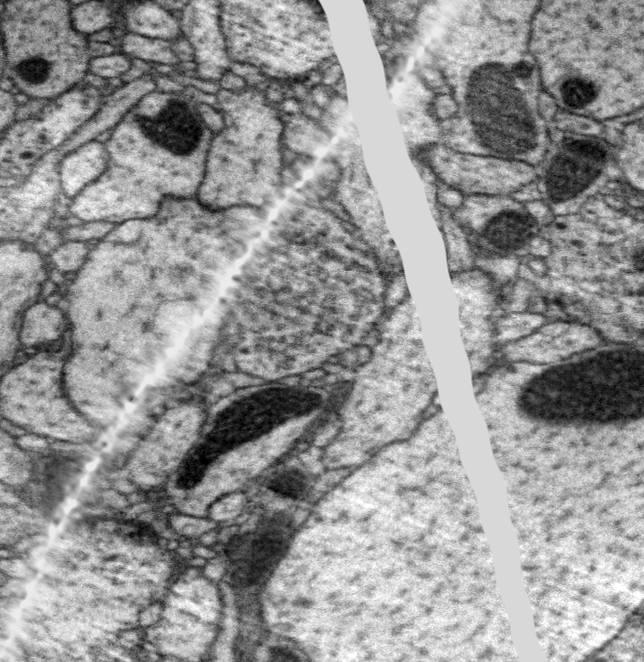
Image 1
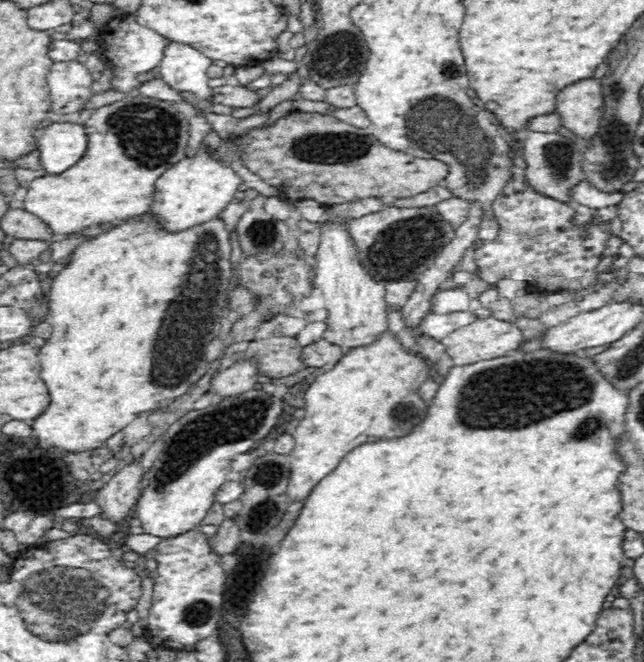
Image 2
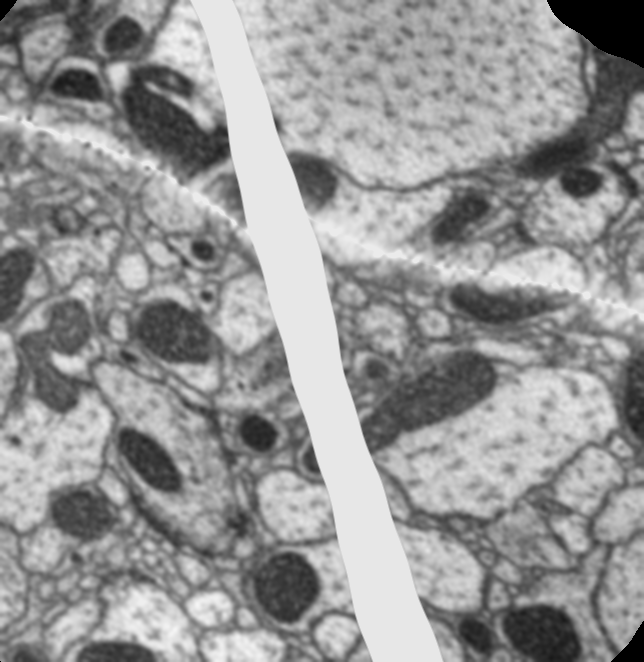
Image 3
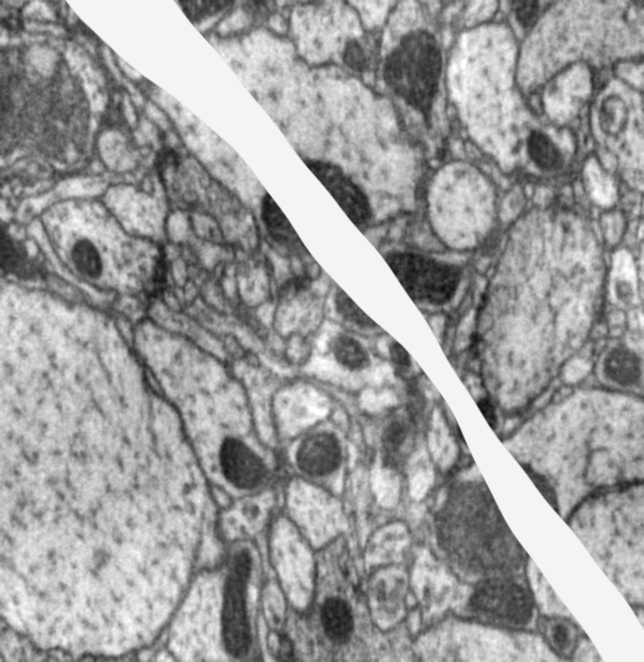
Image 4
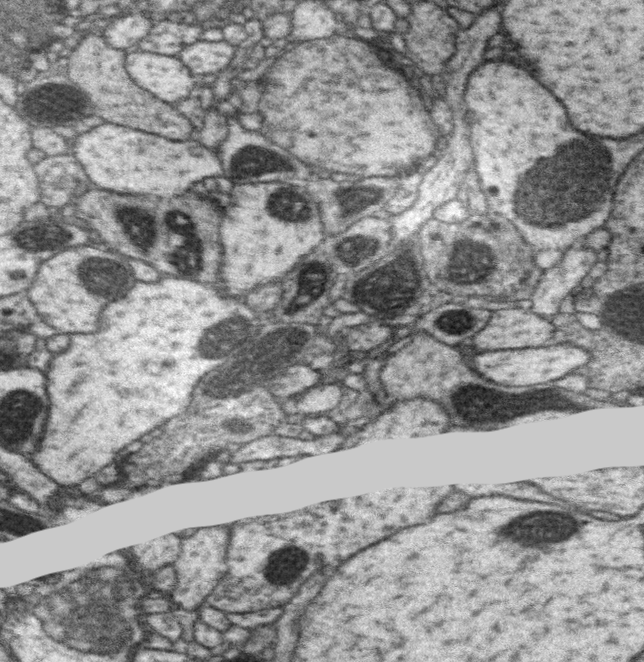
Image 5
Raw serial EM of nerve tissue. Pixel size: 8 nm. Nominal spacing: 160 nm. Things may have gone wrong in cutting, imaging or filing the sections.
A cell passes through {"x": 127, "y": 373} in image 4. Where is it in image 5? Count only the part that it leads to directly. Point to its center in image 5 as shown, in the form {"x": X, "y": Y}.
{"x": 430, "y": 661}

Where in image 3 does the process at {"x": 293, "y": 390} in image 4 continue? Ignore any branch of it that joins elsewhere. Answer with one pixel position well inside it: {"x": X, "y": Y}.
{"x": 249, "y": 304}

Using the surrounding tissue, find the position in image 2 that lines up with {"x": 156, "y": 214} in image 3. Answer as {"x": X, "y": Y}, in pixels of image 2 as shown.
{"x": 488, "y": 327}

